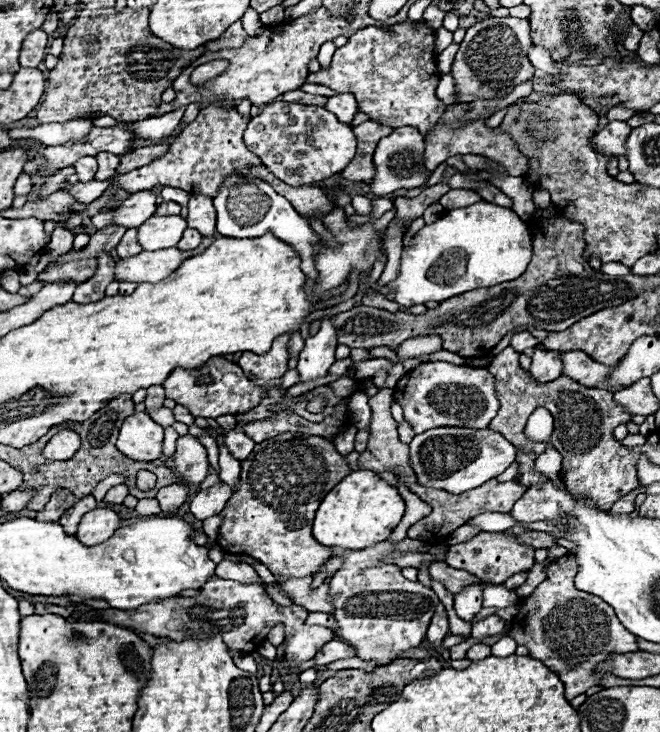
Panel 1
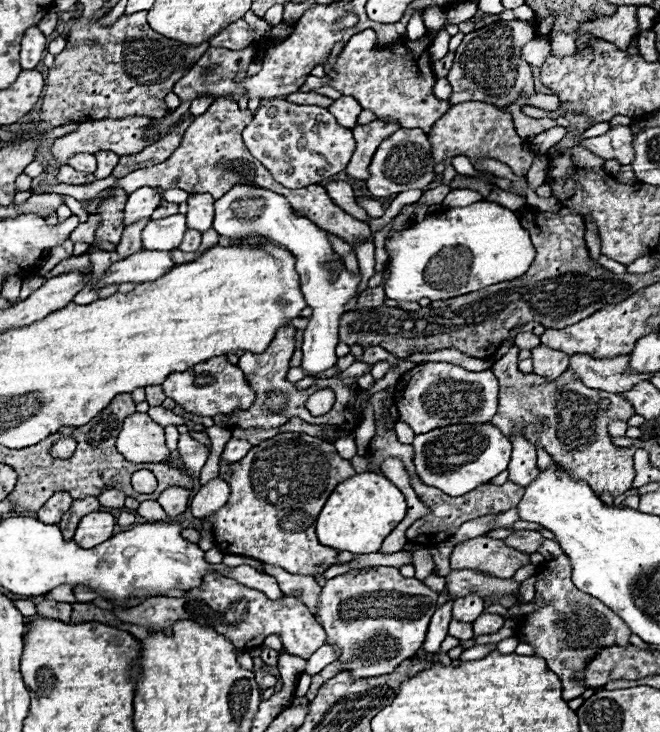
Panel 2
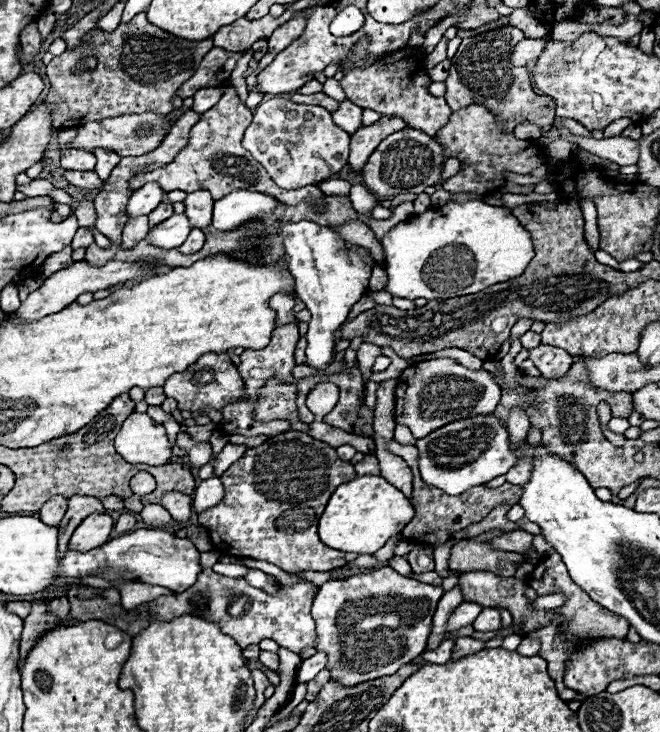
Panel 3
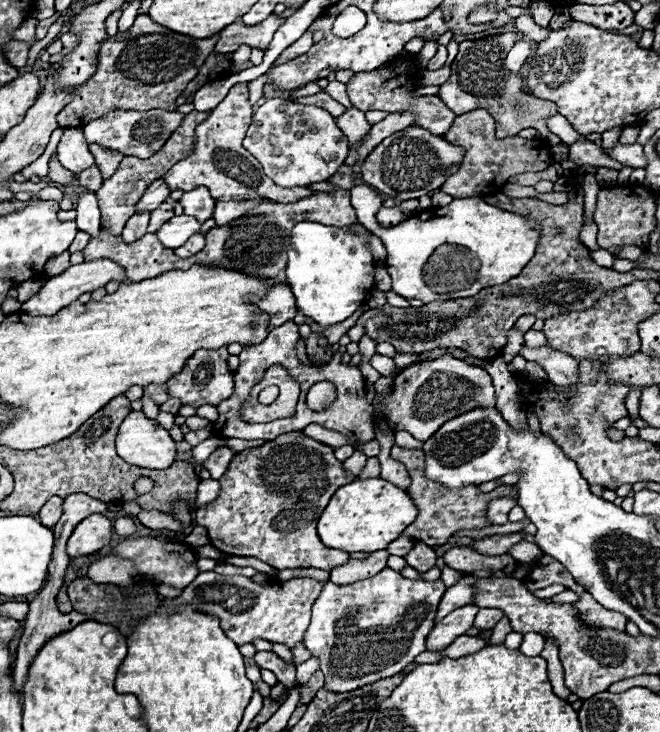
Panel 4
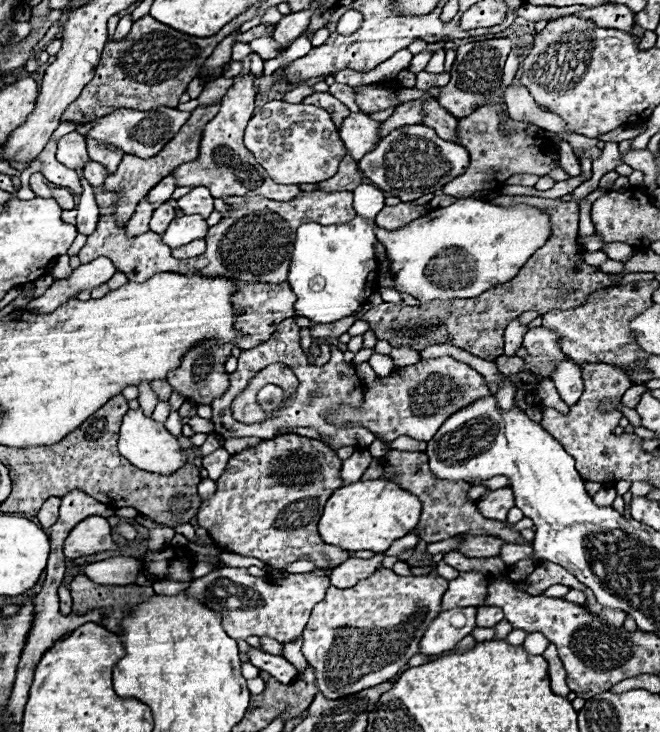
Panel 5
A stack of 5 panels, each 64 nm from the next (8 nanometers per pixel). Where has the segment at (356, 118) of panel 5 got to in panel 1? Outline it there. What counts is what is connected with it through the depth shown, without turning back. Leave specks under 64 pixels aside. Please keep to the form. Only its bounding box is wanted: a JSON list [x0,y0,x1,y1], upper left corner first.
[324,94,358,124]

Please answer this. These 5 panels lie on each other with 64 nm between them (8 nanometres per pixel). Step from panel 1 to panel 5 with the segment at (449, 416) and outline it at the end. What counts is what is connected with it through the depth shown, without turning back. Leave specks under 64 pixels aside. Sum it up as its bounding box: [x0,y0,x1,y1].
[326,356,490,442]

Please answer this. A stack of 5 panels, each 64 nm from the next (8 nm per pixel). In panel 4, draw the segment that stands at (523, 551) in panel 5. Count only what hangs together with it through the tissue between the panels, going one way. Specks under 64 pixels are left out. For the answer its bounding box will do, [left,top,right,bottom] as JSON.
[508,540,542,562]

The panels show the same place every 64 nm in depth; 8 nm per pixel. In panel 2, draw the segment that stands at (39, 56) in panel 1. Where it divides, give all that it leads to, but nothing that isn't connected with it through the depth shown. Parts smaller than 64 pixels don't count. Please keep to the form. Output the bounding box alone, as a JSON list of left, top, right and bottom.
[19,26,46,69]

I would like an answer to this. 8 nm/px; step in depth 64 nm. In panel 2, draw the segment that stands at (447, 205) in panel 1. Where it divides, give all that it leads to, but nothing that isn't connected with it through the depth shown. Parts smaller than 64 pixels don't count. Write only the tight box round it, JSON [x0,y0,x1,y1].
[442,189,484,208]

